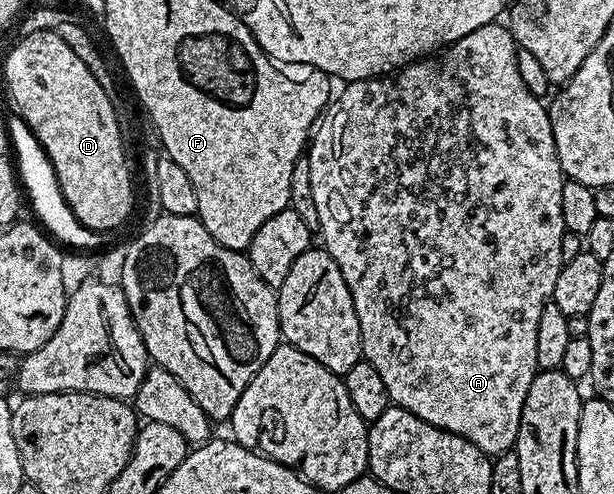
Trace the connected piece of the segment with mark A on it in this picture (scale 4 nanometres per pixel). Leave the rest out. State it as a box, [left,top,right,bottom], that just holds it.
[305,21,565,456]

